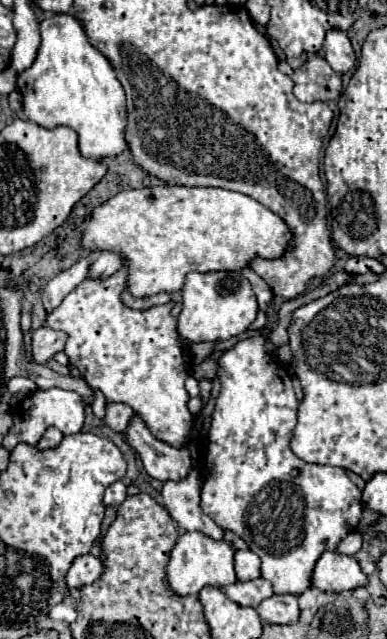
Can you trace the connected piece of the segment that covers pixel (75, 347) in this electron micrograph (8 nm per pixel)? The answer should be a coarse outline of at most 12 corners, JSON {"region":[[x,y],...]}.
{"region":[[87,277],[43,325],[91,389],[185,447],[191,359],[171,317]]}

